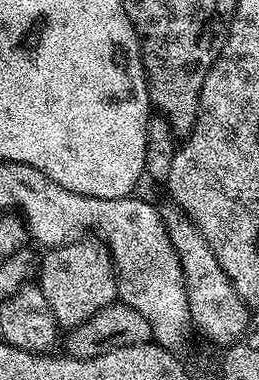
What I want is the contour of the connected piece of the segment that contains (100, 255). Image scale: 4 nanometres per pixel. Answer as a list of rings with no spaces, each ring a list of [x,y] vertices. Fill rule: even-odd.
[[[82,238],[48,249],[39,260],[39,287],[62,329],[77,328],[118,299],[117,269],[104,243]]]

